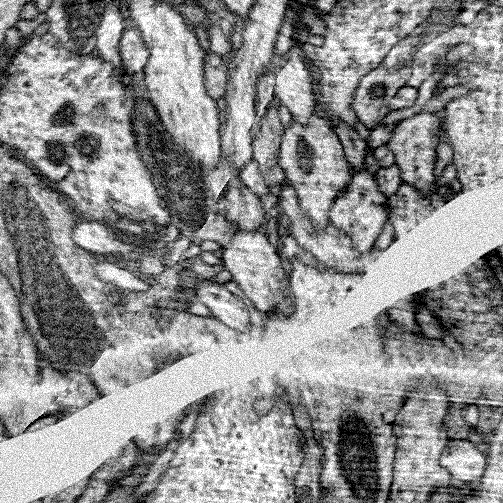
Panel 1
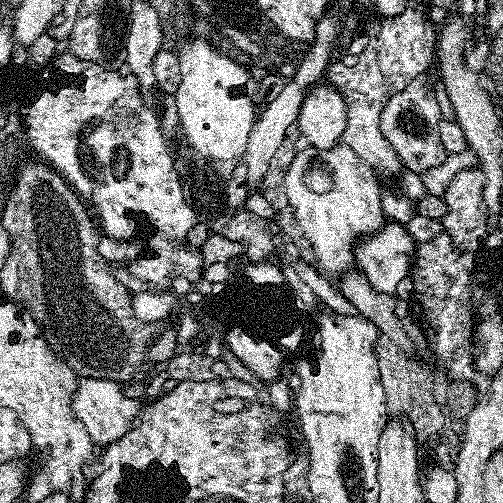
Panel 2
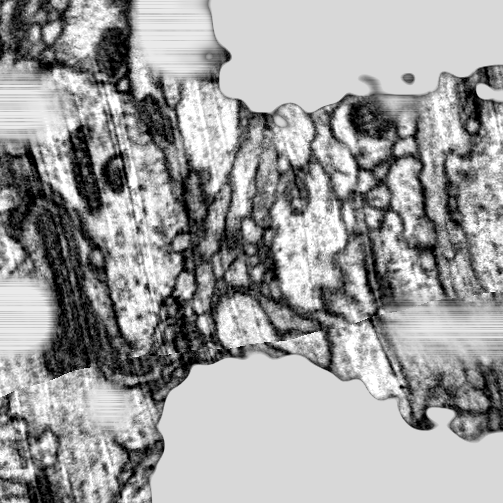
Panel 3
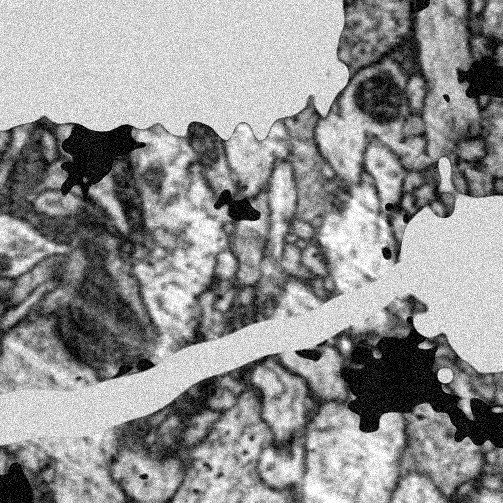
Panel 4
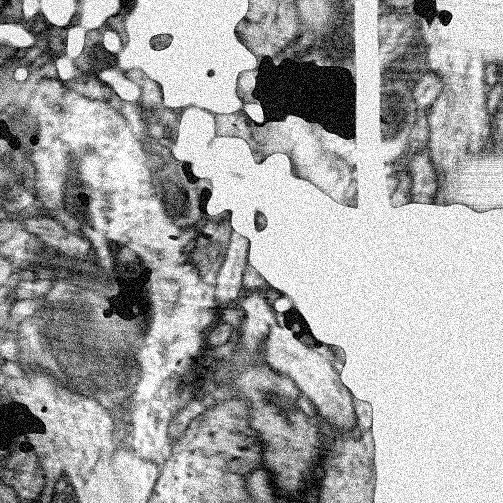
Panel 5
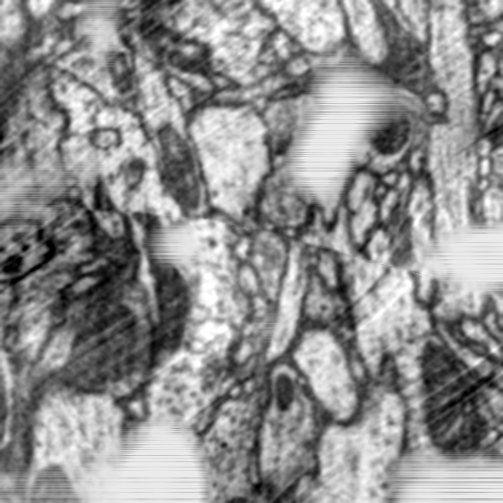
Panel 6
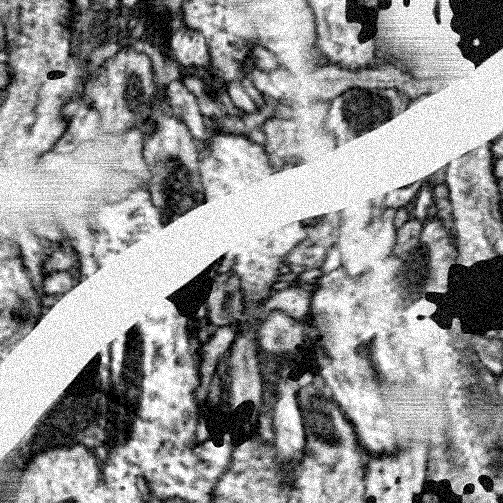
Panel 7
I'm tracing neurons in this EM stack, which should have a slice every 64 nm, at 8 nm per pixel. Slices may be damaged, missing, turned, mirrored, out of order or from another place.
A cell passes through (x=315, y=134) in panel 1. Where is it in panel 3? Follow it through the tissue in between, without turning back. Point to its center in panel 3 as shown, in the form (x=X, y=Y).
(x=307, y=248)

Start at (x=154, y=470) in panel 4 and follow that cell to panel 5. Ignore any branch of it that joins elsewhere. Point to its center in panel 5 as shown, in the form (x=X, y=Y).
(x=138, y=480)

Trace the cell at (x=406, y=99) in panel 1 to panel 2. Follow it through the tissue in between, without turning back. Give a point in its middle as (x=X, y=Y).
(x=454, y=134)

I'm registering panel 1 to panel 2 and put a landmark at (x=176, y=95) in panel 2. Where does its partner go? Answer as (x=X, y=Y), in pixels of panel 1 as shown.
(x=147, y=77)

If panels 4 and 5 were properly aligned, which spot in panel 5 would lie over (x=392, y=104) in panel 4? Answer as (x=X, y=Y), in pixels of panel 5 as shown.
(x=396, y=115)

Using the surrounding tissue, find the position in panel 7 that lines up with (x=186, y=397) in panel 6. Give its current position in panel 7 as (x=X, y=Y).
(x=152, y=449)

